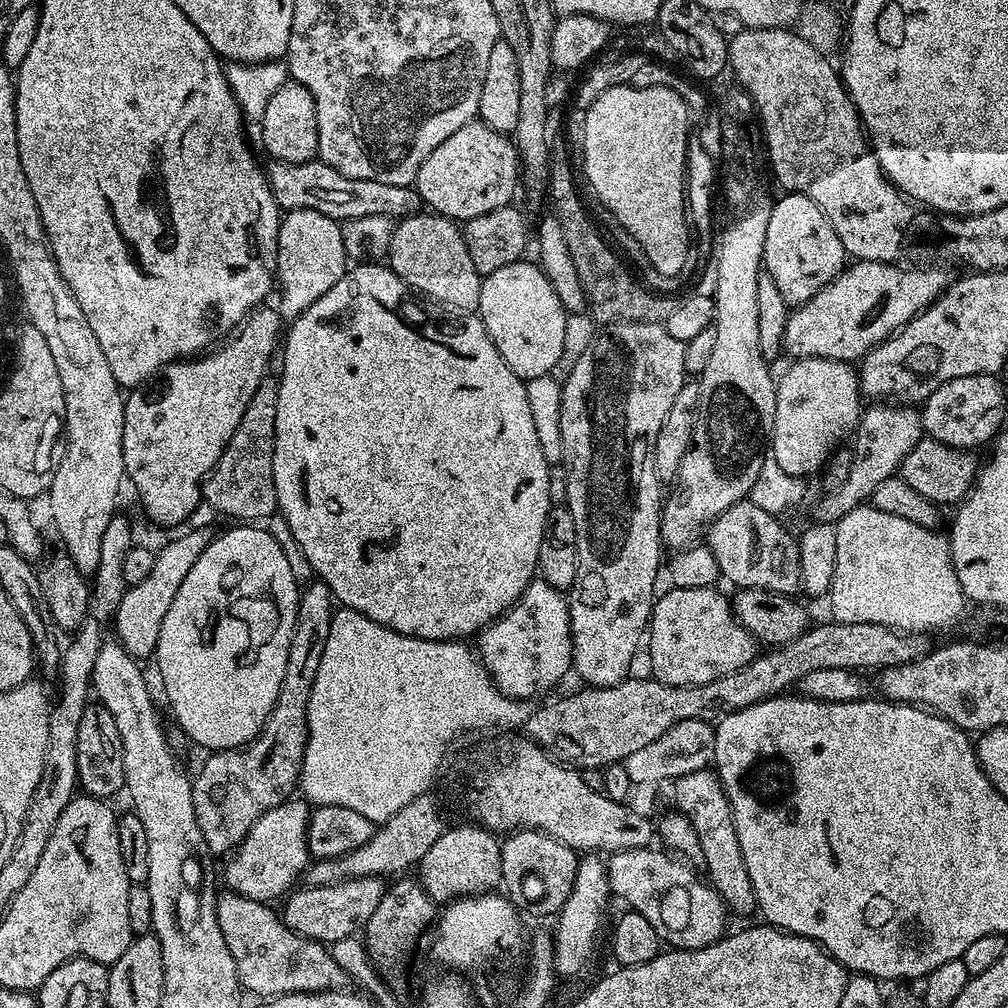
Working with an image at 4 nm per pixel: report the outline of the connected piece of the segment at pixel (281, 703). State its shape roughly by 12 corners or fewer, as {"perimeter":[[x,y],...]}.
{"perimeter":[[301,591],[286,678],[255,740],[192,780],[209,853],[297,791],[334,597]]}

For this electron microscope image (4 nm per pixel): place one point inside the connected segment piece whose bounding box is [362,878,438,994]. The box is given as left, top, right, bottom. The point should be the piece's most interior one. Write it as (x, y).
(390, 935)

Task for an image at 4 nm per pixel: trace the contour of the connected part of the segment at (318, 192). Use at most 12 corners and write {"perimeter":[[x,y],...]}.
{"perimeter":[[319,158],[272,162],[284,210],[343,222],[417,215],[415,187],[346,178]]}

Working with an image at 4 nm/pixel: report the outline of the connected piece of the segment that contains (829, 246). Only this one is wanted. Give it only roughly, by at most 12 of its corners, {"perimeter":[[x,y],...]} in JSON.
{"perimeter":[[797,192],[767,209],[763,271],[790,306],[842,271],[822,210]]}

